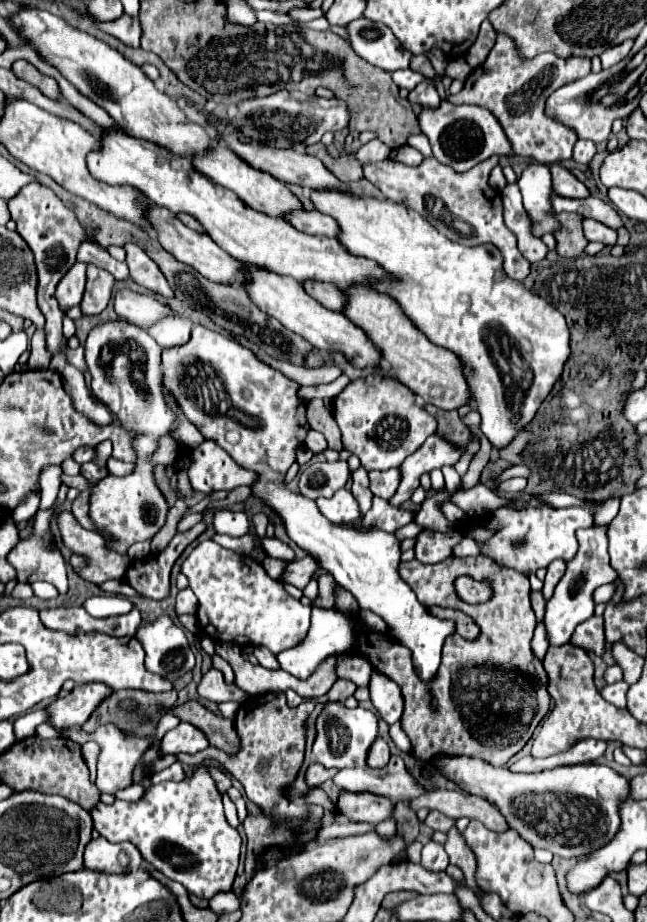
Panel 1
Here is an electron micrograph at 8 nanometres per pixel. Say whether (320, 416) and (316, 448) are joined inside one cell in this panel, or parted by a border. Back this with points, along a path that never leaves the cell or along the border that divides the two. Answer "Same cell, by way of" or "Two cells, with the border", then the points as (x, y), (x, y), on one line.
Two cells, with the border (310, 429), (322, 433), (322, 435), (324, 435), (324, 437), (326, 438), (326, 441), (328, 442), (329, 448)

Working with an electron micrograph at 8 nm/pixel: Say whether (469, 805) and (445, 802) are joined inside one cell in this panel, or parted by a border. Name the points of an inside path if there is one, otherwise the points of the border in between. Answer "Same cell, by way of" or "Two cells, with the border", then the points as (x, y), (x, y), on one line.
Same cell, by way of (457, 799)

